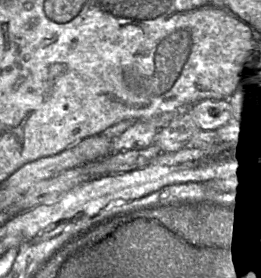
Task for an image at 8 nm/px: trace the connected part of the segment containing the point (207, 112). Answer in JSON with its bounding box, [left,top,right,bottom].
[190,100,233,131]

